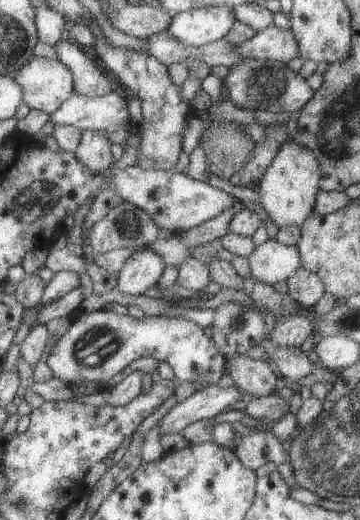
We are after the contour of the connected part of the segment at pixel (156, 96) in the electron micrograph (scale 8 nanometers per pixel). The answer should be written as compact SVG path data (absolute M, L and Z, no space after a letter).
M94 16L84 25L92 31L95 37L93 46L108 71L114 73L128 89L136 91L136 97L141 101L143 119L138 132L142 138L139 143L138 161L135 164L147 170L174 170L178 155L182 151L188 118L194 109L182 98L181 87L170 79L168 66L151 56L146 50L112 47Z

